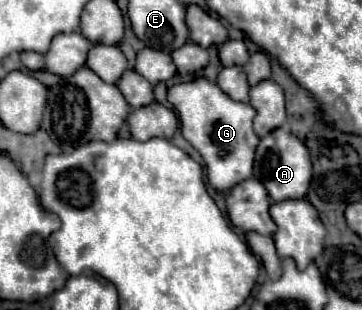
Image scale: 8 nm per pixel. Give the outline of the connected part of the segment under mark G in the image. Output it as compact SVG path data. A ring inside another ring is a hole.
M196 78L192 82L172 86L168 90L168 102L178 110L184 138L200 152L206 164L208 184L212 188L224 192L252 176L258 136L252 130L252 120L256 112L250 104L230 100L230 96L226 96L218 88L218 84L206 78Z

